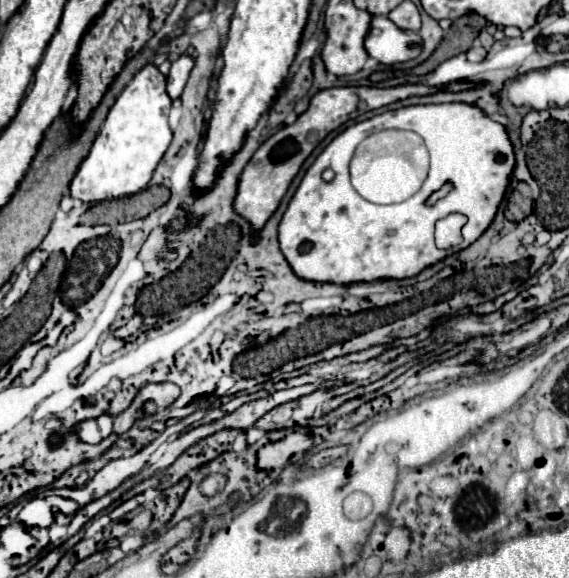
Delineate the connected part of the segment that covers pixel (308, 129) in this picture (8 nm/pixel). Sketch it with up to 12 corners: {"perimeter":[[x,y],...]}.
{"perimeter":[[472,82],[342,86],[312,96],[240,176],[234,210],[258,232],[320,140],[408,96]]}

